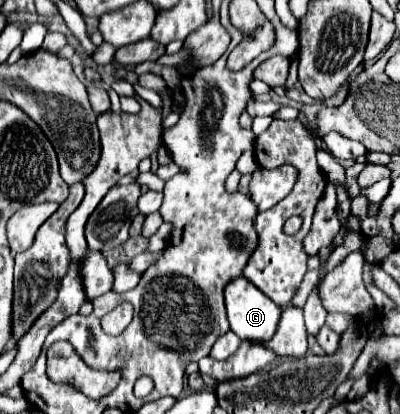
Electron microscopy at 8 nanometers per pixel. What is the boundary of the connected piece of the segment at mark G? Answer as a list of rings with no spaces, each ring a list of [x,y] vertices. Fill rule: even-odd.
[[[246,277],[232,279],[224,289],[230,329],[242,341],[268,341],[278,327],[280,307]]]

